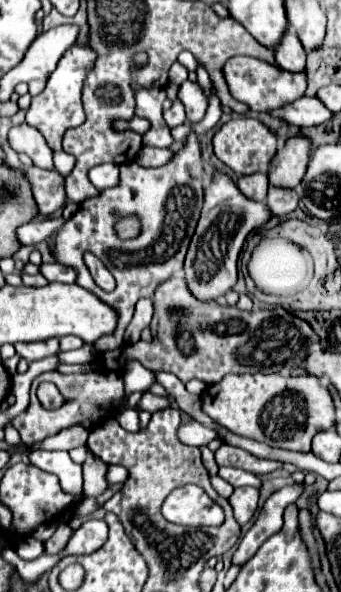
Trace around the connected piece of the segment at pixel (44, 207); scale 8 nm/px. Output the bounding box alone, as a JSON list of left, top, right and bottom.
[24,167,64,215]

